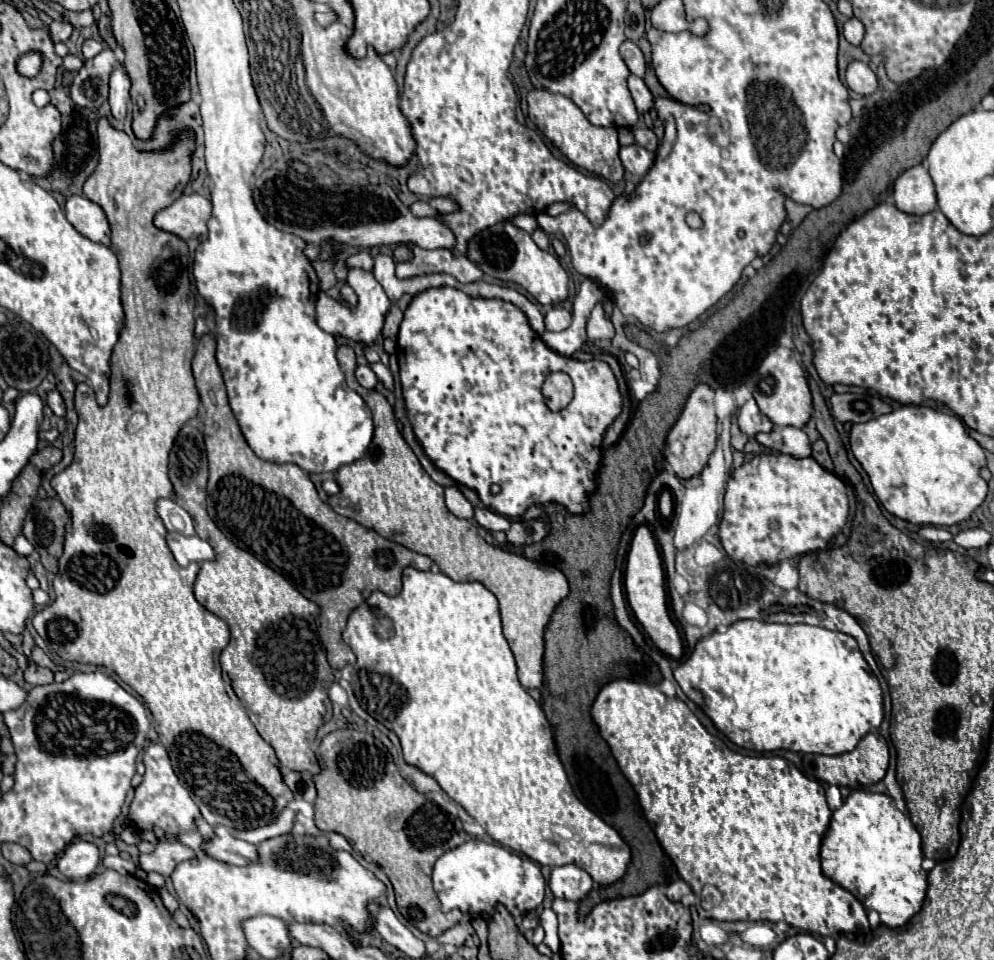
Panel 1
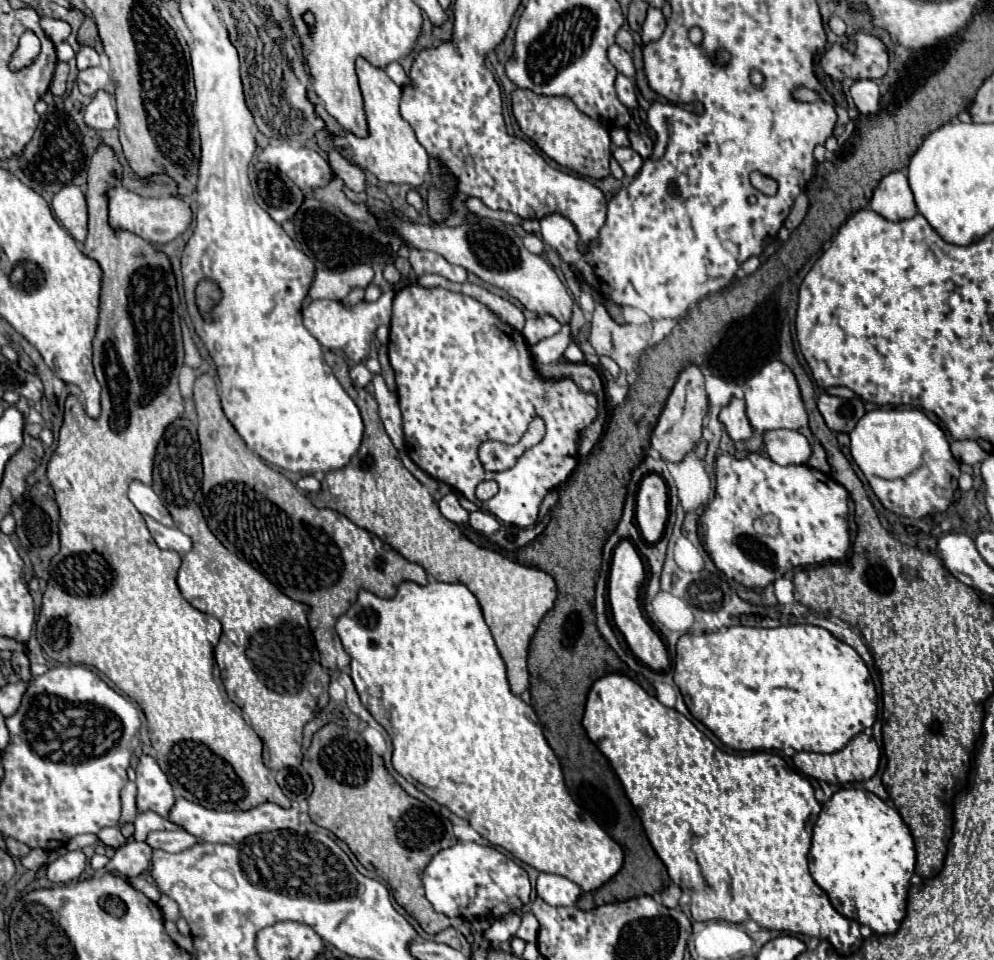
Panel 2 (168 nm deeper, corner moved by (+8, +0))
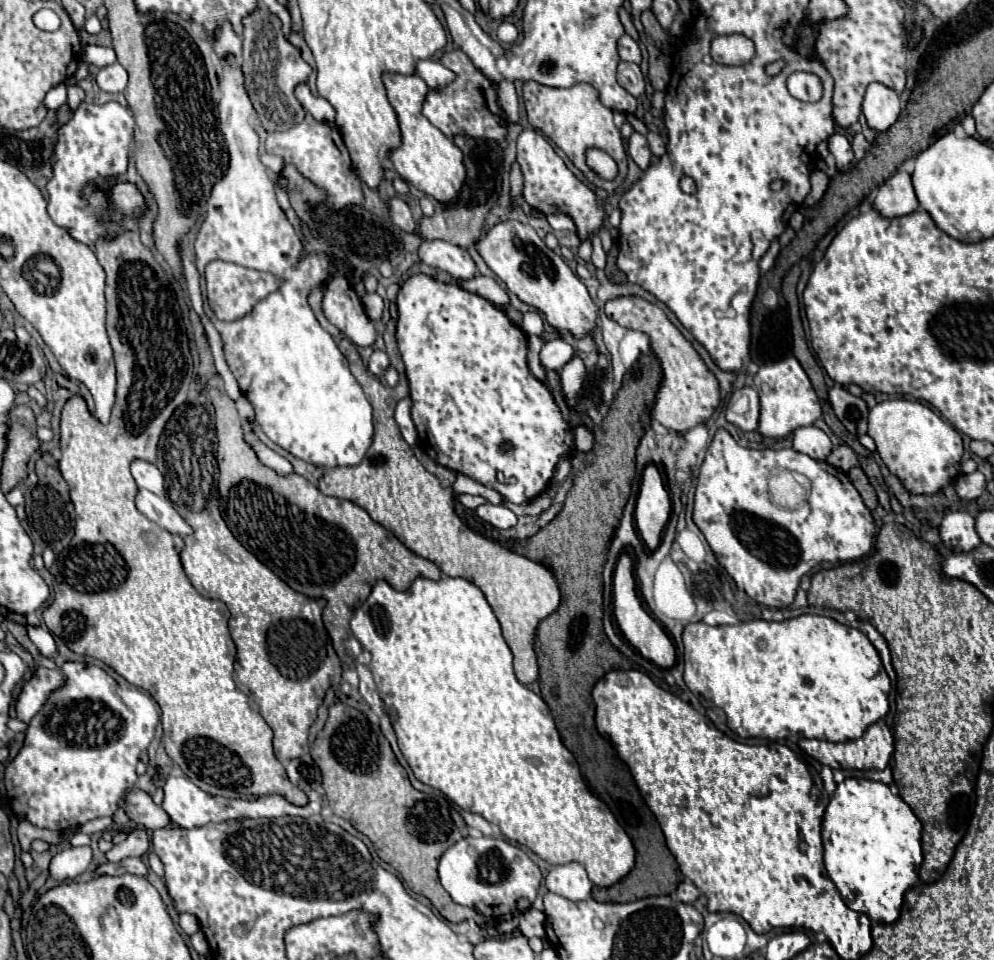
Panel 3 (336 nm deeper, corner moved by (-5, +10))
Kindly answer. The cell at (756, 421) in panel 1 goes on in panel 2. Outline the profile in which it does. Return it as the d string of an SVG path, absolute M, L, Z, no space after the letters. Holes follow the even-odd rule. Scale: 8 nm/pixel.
M732 399L722 411L720 411L720 421L724 423L728 435L734 441L742 441L742 439L750 439L754 435L754 429L748 421L746 415L746 405L744 399Z

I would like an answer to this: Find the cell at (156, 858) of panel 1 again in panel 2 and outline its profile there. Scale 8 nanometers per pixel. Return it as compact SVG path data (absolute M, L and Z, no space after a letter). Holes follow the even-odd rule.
M132 839L120 849L116 849L116 855L108 861L106 871L124 877L138 877L144 871L148 871L150 861L152 861L152 847L148 843L138 843Z

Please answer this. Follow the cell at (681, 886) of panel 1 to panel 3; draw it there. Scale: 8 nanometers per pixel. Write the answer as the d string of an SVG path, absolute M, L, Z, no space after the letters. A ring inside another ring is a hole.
M685 879L685 881L677 887L675 897L677 897L677 901L681 901L681 903L695 903L697 897L699 897L699 889L697 889L689 879Z

